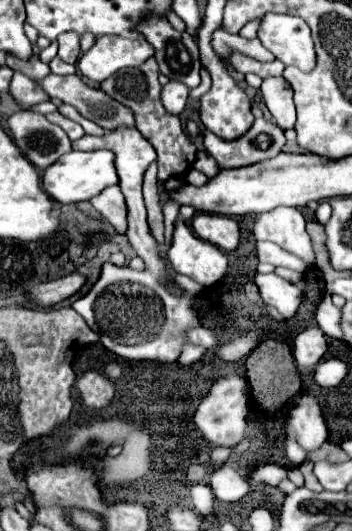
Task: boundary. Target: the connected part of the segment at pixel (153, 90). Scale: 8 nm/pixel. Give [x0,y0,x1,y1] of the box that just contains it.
[100,57,196,181]

